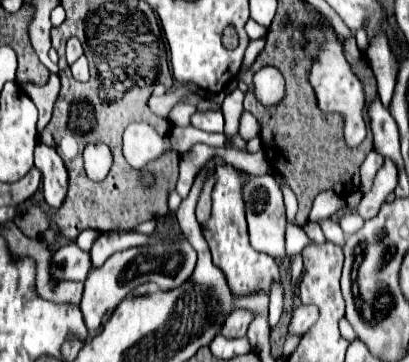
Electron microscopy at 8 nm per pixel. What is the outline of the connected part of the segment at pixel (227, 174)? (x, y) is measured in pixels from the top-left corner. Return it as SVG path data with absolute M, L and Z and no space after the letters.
M217 164L217 182L213 188L213 212L207 224L201 226L201 232L209 244L213 264L219 270L223 270L233 294L249 296L249 294L255 294L257 290L263 290L265 294L269 294L273 284L281 284L281 272L279 272L279 264L275 258L269 258L269 254L261 254L253 250L253 246L249 244L245 204L241 196L243 176L245 176L243 172L239 172L237 168L229 164L225 166Z

